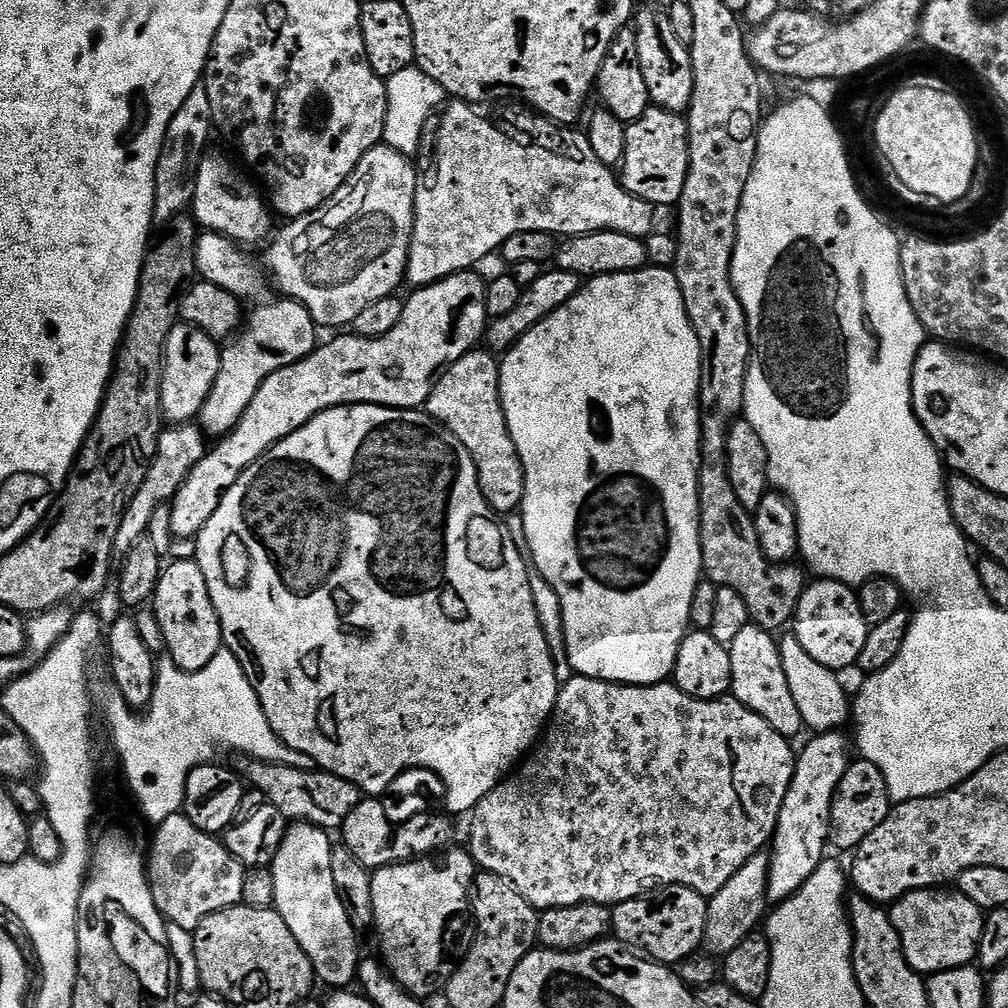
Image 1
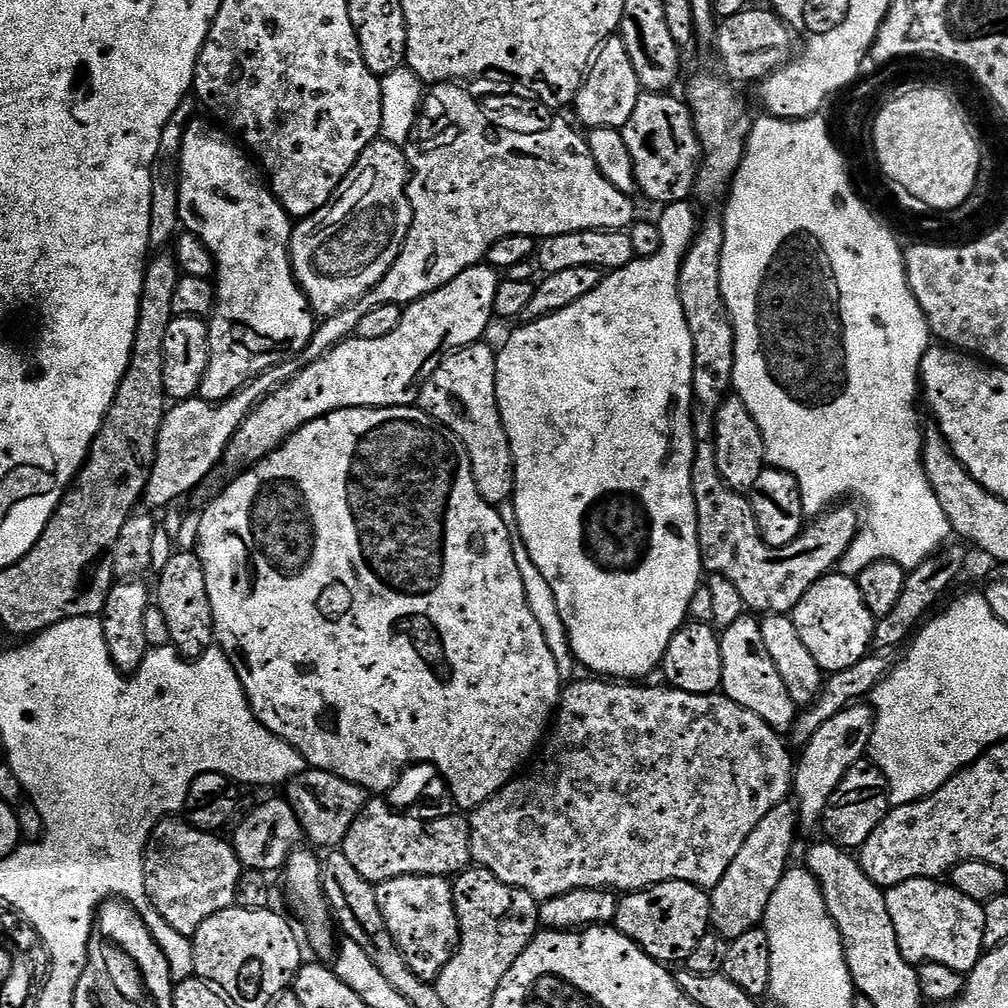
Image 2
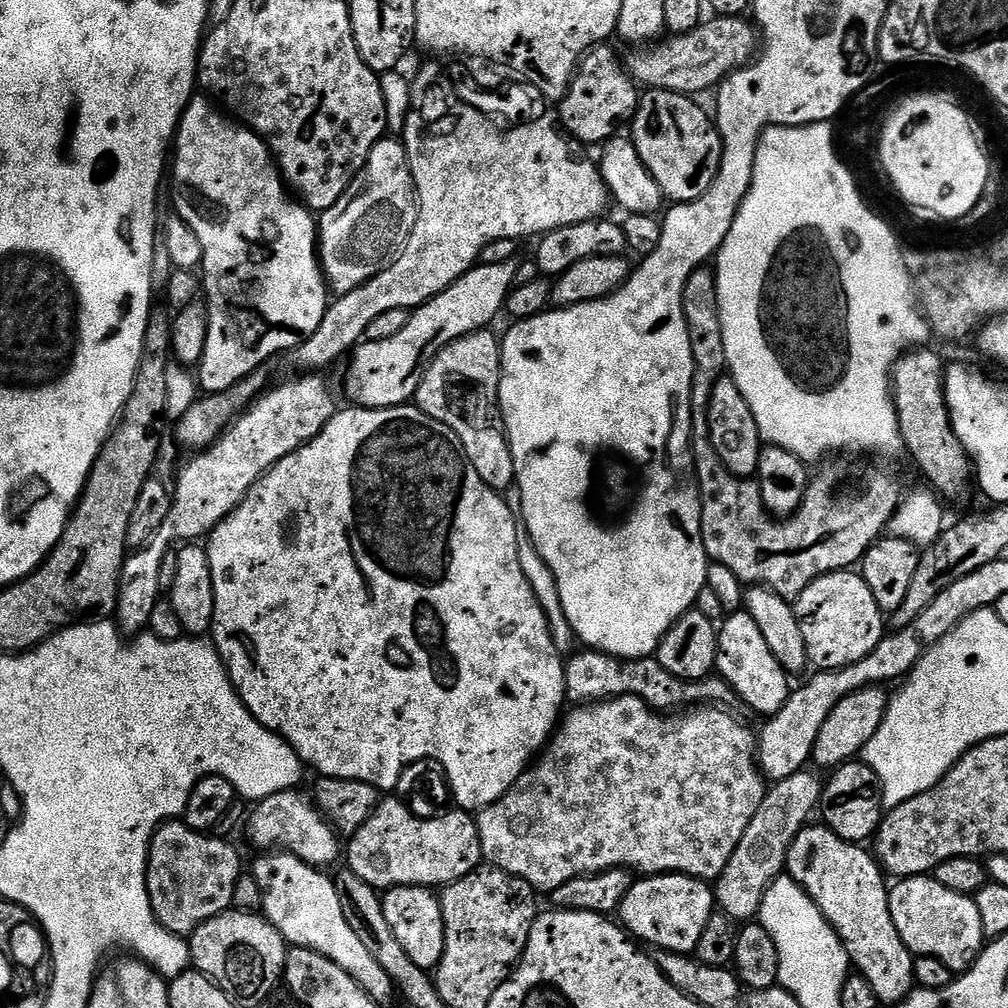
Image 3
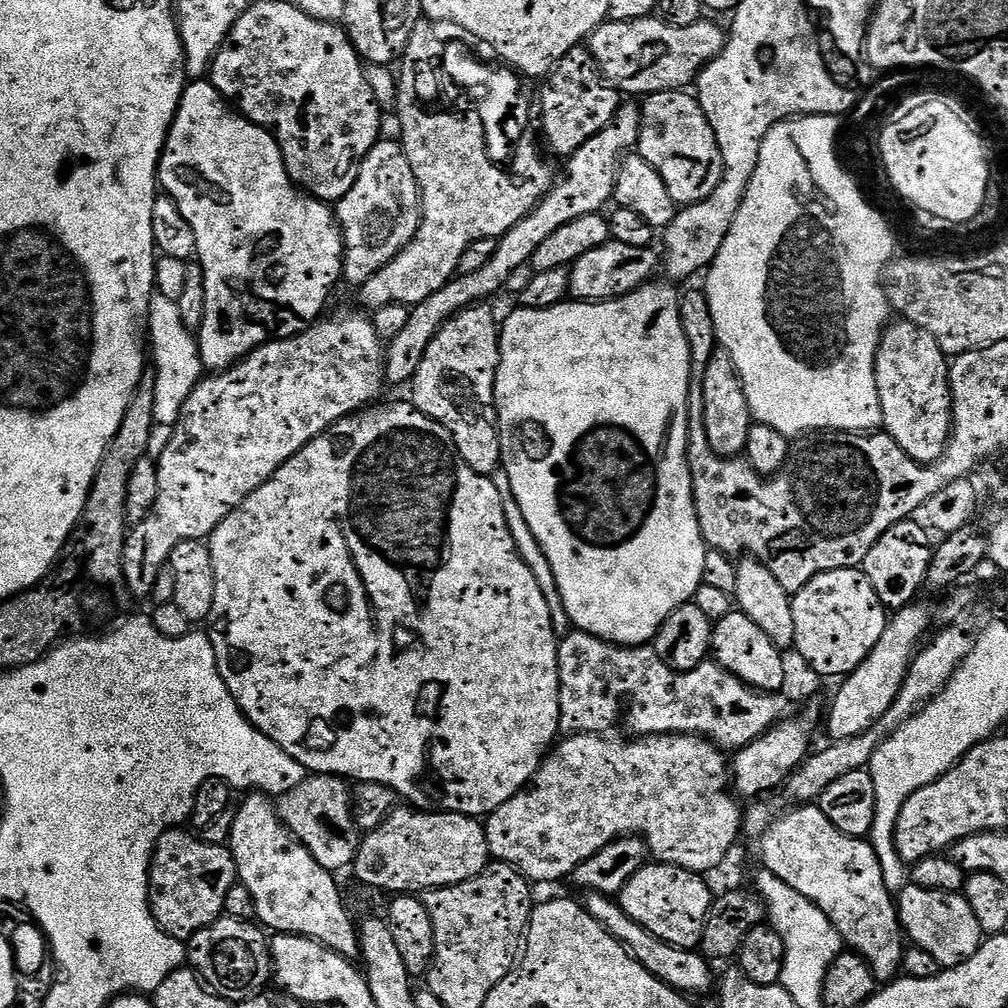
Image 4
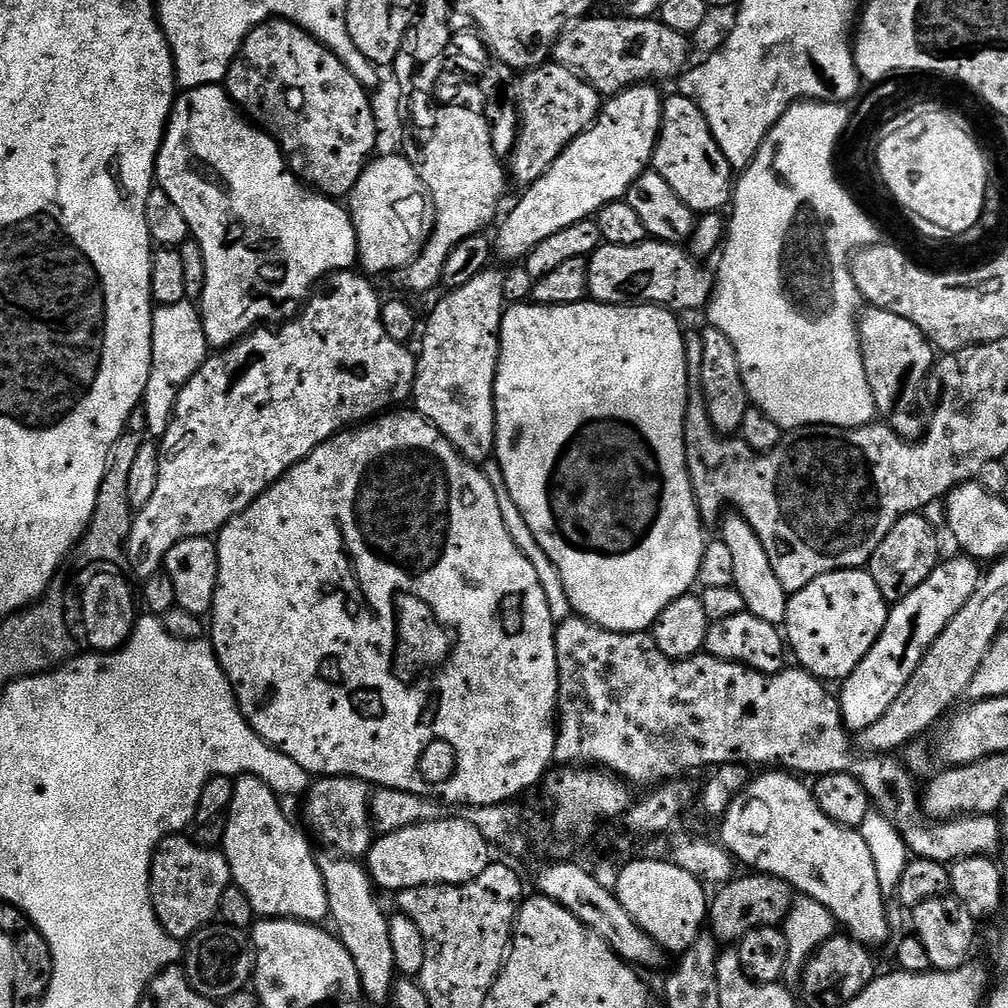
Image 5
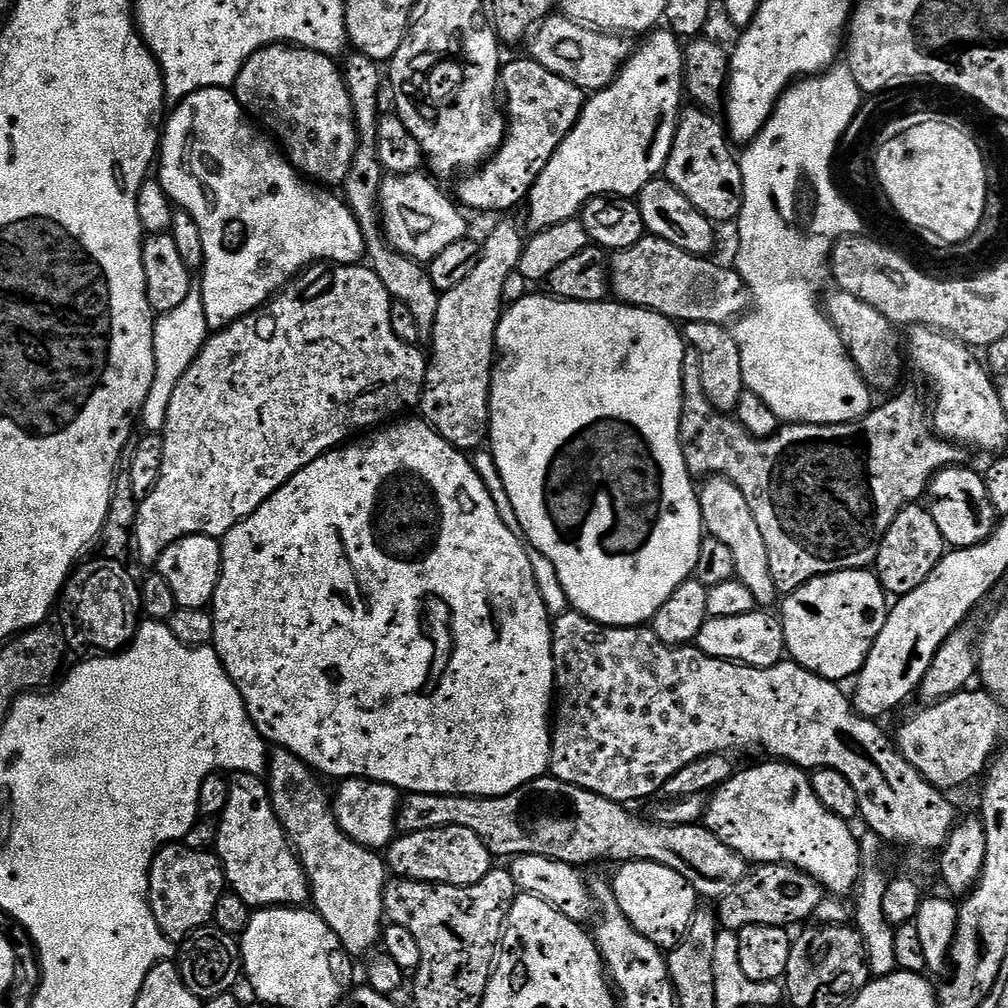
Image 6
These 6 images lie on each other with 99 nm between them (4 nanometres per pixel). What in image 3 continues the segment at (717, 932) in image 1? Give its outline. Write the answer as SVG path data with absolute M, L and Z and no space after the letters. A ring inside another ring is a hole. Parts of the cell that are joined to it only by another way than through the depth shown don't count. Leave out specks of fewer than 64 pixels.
M805 770L798 774L790 774L790 778L782 778L775 781L765 791L762 798L762 806L758 806L758 814L754 814L754 819L750 821L750 826L746 826L746 834L742 834L742 842L738 842L738 850L730 854L730 862L726 862L726 870L716 877L714 881L714 895L719 911L737 922L752 922L759 917L762 898L766 890L785 871L788 862L788 851L798 838L798 834L809 823L808 820L819 809L820 794L822 791L822 780L815 776L817 773L812 770Z

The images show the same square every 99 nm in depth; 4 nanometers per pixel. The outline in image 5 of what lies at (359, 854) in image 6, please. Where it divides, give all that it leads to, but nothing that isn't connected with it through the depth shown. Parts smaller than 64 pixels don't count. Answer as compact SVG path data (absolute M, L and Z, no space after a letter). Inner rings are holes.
M324 854L328 856L321 855L319 857L320 869L322 870L322 878L326 882L326 894L328 895L328 911L330 913L331 923L336 923L336 928L334 927L335 935L339 936L340 941L346 946L346 950L350 954L350 958L354 958L354 966L358 970L360 975L360 990L365 997L368 996L376 1004L385 1004L387 1005L392 999L392 986L396 983L398 979L398 973L396 970L396 963L394 962L394 949L390 947L390 930L388 929L389 917L384 916L384 908L380 905L380 900L376 895L378 895L377 889L372 883L372 877L368 875L368 869L359 859L356 858L341 858L336 854Z

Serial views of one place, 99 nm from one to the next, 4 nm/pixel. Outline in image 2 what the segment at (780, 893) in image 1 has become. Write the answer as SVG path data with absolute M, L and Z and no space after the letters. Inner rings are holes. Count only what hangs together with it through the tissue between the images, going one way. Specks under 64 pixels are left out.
M867 703L849 704L826 726L822 726L803 745L804 753L798 756L794 768L794 803L798 809L798 820L801 825L812 828L821 823L828 805L830 794L838 790L838 782L846 778L846 770L854 766L854 762L865 759L874 734L875 711Z

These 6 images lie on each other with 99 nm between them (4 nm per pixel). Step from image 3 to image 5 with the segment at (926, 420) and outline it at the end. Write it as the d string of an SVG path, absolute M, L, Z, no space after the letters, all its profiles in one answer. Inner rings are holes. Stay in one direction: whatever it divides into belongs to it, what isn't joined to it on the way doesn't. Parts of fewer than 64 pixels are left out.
M865 307L859 313L856 325L860 335L862 362L866 366L866 382L870 382L870 394L876 403L879 419L904 440L915 442L921 439L926 431L926 416L920 413L924 408L924 387L928 384L928 375L932 372L932 363L937 356L933 344L928 341L926 334L922 334L922 330L918 330L918 326L914 326L914 322L899 314L890 314L890 310Z

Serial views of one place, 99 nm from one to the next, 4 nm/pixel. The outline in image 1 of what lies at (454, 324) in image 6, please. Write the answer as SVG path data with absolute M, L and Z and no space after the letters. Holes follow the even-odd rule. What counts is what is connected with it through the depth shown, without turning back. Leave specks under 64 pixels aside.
M480 351L467 352L462 358L458 358L458 362L440 373L440 380L430 394L426 411L443 428L450 430L450 434L454 434L454 438L458 438L458 442L462 442L466 450L470 450L478 474L478 486L493 513L512 514L524 502L524 467L518 458L514 438L510 438L506 414L502 410L500 360L491 351Z

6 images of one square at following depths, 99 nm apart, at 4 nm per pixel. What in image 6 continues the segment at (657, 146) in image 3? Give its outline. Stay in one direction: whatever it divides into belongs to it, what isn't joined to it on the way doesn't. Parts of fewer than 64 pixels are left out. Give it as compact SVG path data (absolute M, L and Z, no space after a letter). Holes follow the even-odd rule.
M695 106L681 111L680 120L676 123L674 146L670 146L670 158L663 175L679 192L686 194L687 200L699 212L706 214L708 220L735 221L744 201L744 179L737 153L732 153L733 145L726 135L725 125L712 116L715 115L711 111Z

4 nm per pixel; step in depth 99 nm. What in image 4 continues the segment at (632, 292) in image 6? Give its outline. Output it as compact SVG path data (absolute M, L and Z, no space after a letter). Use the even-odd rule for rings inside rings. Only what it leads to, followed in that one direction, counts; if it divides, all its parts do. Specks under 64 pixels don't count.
M609 238L598 250L590 250L590 254L582 254L582 258L575 260L568 268L570 274L569 297L573 301L582 304L602 304L605 300L616 300L619 296L630 294L638 290L643 284L649 283L656 272L656 267L661 267L662 260L655 256L652 248L639 248L638 246L626 246L623 242L618 242Z

